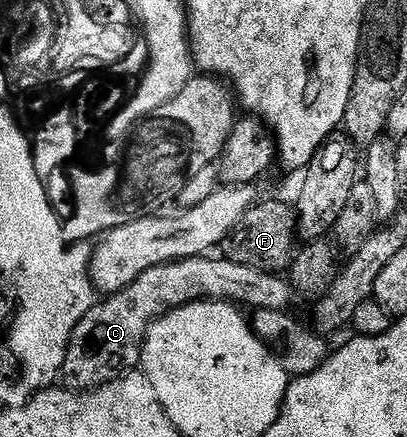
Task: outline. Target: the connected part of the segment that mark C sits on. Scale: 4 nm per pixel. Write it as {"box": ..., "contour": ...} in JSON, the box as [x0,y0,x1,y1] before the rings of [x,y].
{"box":[61,254,295,392],"contour":[[[206,254],[157,265],[144,271],[123,291],[98,301],[80,319],[68,343],[64,356],[61,382],[72,392],[87,392],[136,369],[140,365],[142,346],[154,320],[160,320],[184,304],[198,298],[224,300],[238,306],[250,304],[250,309],[286,311],[295,300],[295,293],[286,277],[276,272],[262,272],[260,268],[243,266],[224,258],[212,260]]]}

